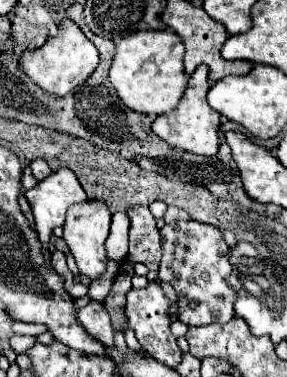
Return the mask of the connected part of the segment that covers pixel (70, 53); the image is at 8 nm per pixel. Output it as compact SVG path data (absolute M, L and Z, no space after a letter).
M67 19L59 25L59 33L55 37L49 37L43 47L35 51L25 51L21 57L21 69L25 71L25 75L45 93L57 97L65 97L75 87L85 83L85 79L89 79L89 75L95 71L97 63L99 51L95 49L95 45L83 35L83 31L75 23L69 23Z

